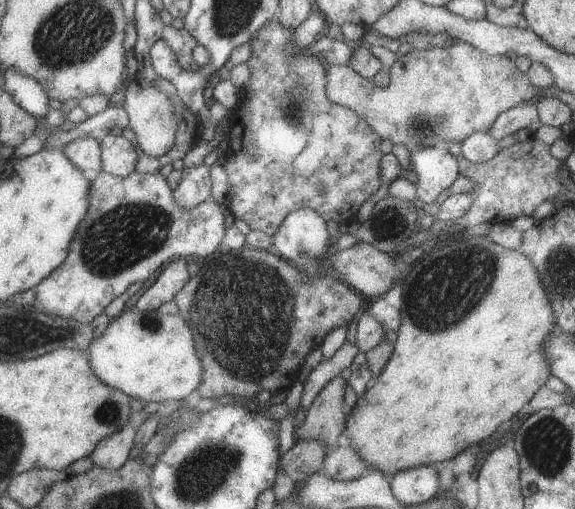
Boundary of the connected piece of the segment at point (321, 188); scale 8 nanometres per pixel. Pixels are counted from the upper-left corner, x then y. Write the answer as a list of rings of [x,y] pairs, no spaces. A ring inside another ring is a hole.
[[[274,17],[249,40],[252,50],[246,61],[248,82],[239,92],[238,108],[229,119],[229,135],[224,153],[226,162],[221,164],[230,184],[223,204],[234,217],[244,220],[249,230],[261,230],[270,237],[286,215],[297,208],[312,209],[325,222],[352,222],[362,202],[381,185],[378,168],[383,155],[378,149],[381,138],[350,108],[334,104],[326,98],[324,68],[319,60],[304,52],[306,47],[294,50],[290,42],[292,34],[294,29],[282,28]]]

